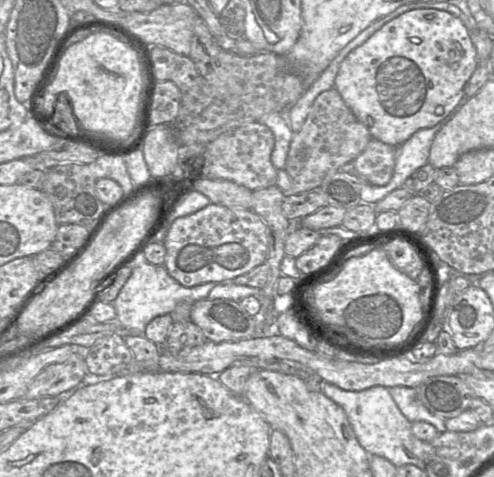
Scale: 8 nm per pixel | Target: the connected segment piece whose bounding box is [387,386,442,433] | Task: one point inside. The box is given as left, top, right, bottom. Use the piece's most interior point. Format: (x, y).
(406, 398)

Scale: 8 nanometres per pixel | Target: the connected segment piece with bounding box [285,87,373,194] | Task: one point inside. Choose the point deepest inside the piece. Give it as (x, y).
(331, 135)

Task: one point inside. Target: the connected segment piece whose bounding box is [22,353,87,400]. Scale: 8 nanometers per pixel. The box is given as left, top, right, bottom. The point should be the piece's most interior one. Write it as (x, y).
(56, 378)

